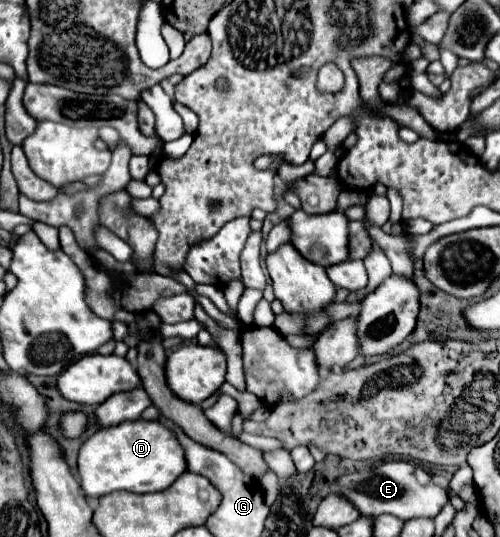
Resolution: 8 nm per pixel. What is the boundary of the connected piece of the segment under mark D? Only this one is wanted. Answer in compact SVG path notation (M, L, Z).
M143 418L97 430L83 442L77 466L81 490L91 498L99 498L115 490L127 490L135 494L159 492L169 488L187 468L183 448L179 446L175 434L163 424Z

